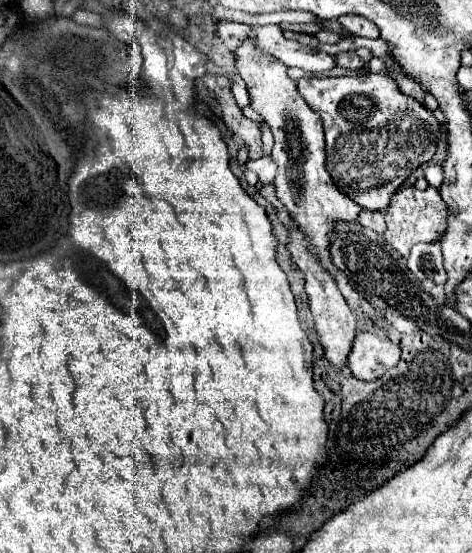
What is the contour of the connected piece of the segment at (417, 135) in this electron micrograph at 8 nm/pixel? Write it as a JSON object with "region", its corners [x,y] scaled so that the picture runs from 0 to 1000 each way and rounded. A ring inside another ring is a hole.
{"region":[[[816,136],[633,143],[638,175],[684,212],[693,291],[706,331],[765,378],[807,382],[845,335],[922,280],[930,219],[875,175],[854,172]]]}

